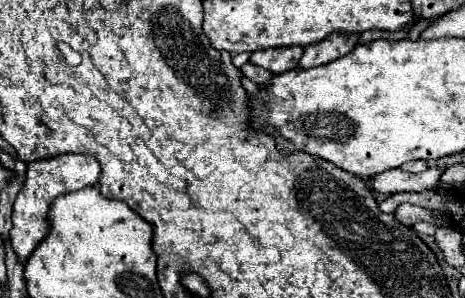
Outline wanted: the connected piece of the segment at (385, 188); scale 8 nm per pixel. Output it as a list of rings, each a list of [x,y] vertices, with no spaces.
[[[439,167],[428,168],[419,174],[409,174],[401,168],[387,170],[383,174],[377,174],[371,184],[375,190],[383,194],[395,194],[395,192],[425,192],[438,187],[440,177],[444,169]]]

